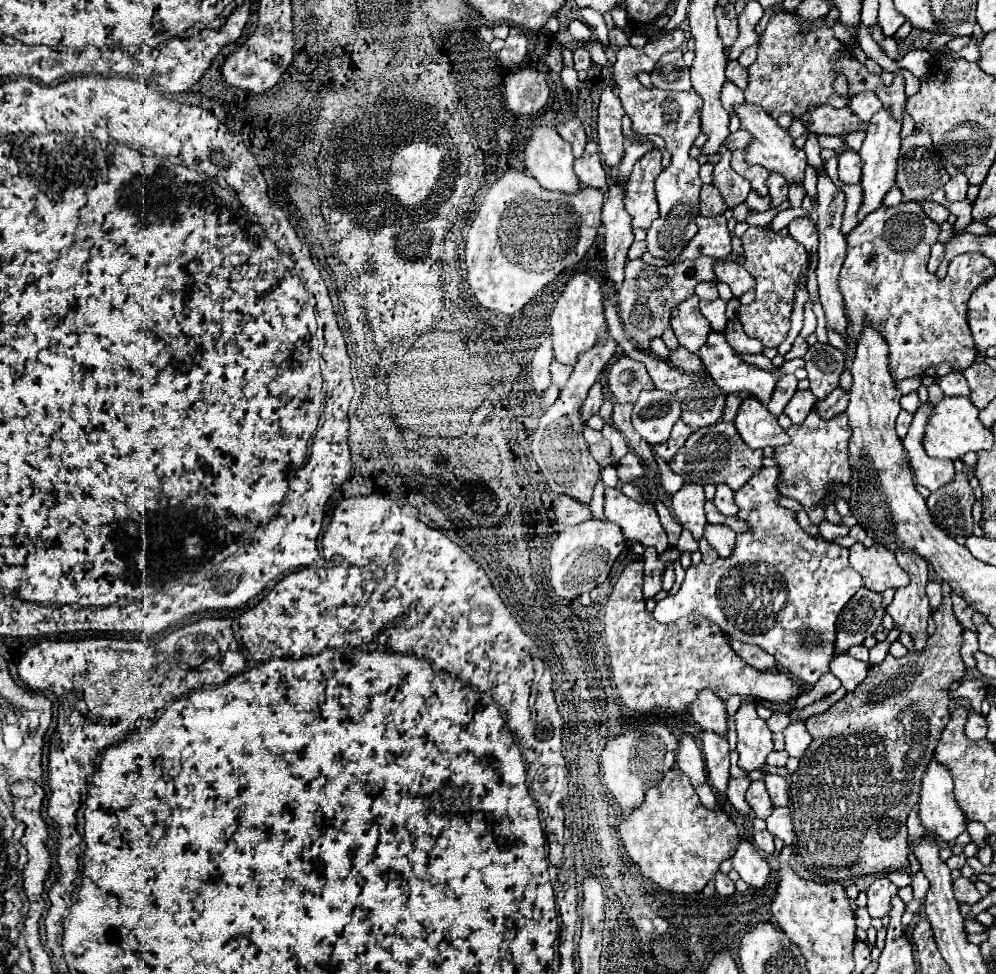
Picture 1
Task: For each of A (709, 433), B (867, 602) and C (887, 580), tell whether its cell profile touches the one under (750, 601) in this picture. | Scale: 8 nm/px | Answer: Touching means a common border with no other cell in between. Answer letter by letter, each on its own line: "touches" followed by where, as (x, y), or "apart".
A: touches (749, 478)
B: touches (838, 617)
C: touches (853, 568)

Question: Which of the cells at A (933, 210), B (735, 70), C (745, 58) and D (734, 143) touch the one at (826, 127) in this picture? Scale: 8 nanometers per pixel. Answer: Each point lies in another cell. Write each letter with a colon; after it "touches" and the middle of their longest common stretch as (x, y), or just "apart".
A: apart
B: apart
C: apart
D: apart

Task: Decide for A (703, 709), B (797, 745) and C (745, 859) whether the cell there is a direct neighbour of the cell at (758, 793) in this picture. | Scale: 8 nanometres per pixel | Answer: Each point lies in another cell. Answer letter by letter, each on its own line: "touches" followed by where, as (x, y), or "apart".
A: apart
B: apart
C: apart

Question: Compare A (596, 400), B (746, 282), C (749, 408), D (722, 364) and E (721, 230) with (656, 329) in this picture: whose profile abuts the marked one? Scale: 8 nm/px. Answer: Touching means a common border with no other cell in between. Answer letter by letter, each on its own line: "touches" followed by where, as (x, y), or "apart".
A: apart
B: touches (721, 262)
C: apart
D: apart
E: touches (706, 256)

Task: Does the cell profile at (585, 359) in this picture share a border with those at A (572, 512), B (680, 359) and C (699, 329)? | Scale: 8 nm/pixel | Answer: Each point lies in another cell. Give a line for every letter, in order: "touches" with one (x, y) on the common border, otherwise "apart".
A: touches (573, 498)
B: apart
C: apart

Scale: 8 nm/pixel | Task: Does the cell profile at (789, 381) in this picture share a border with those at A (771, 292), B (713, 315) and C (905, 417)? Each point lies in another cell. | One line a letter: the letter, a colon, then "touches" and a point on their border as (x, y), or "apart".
A: apart
B: apart
C: apart

